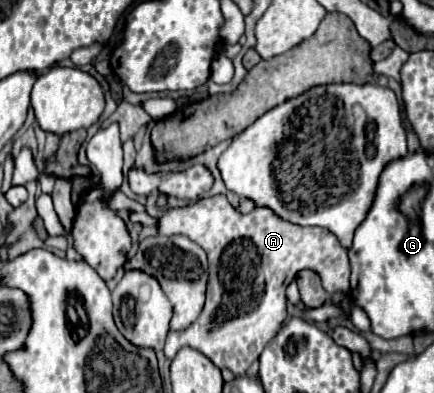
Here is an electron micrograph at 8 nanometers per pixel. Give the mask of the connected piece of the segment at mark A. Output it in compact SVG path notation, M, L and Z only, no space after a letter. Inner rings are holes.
M213 195L207 199L199 199L193 205L167 209L159 217L159 233L161 235L185 235L197 245L203 247L209 259L209 281L207 281L207 301L193 325L183 331L169 331L165 341L165 357L173 359L173 355L181 347L193 347L207 355L219 369L229 369L233 375L245 375L249 365L259 359L265 345L277 335L285 317L287 317L287 297L285 287L295 279L297 271L311 269L319 273L323 281L323 289L333 295L337 291L349 291L349 257L341 247L337 237L323 227L301 227L291 221L281 219L269 207L255 207L251 213L239 213L225 195Z

